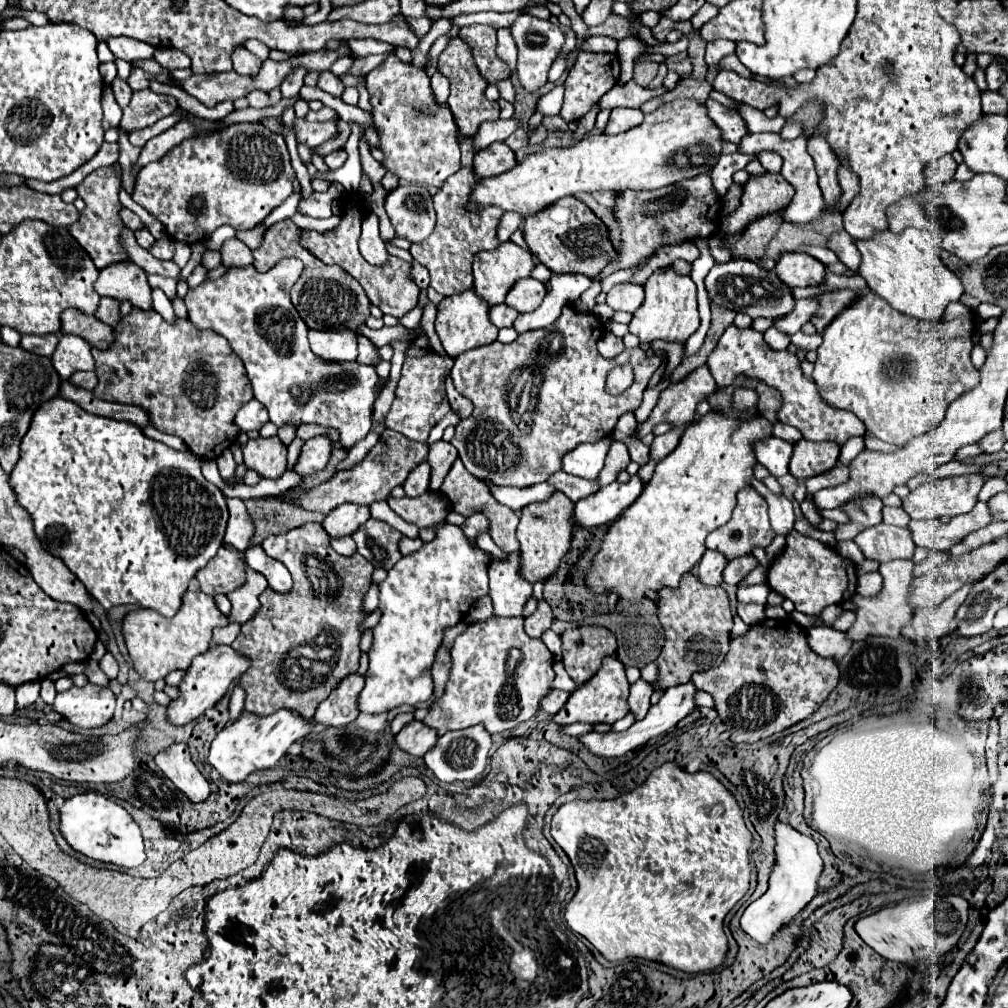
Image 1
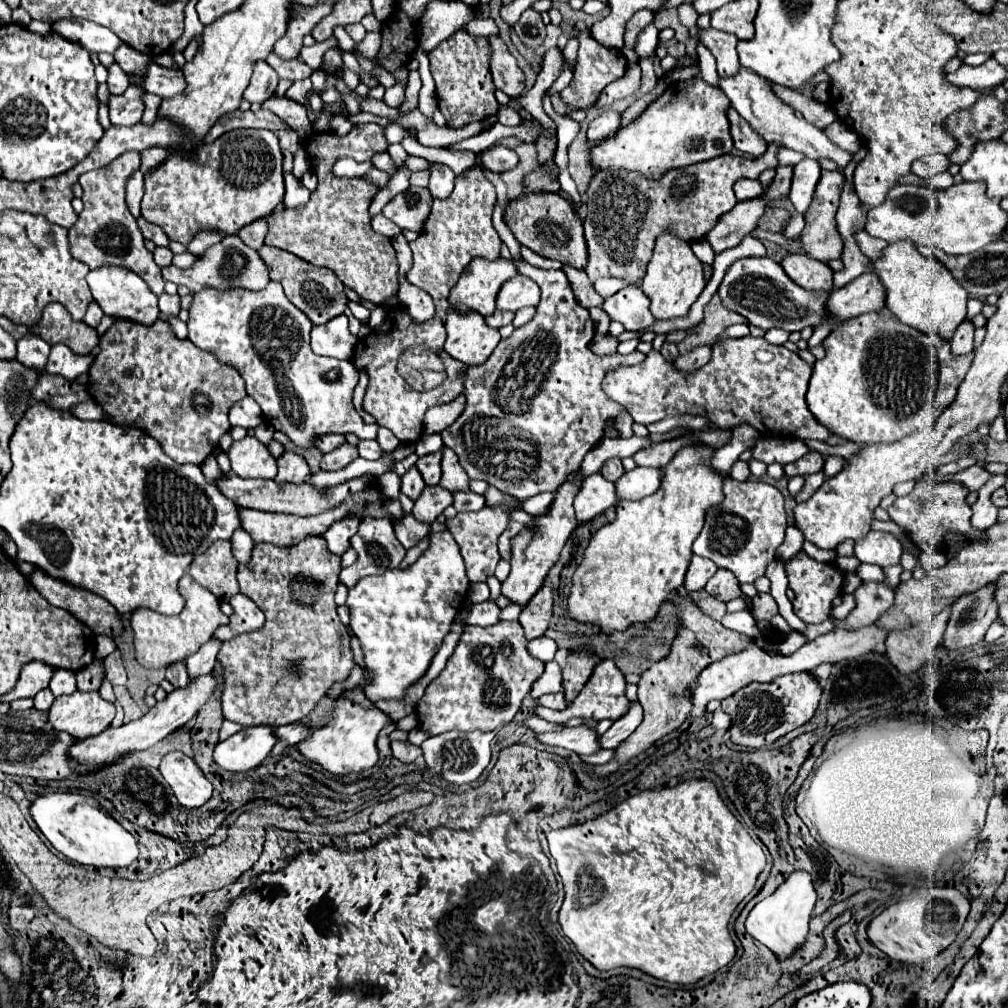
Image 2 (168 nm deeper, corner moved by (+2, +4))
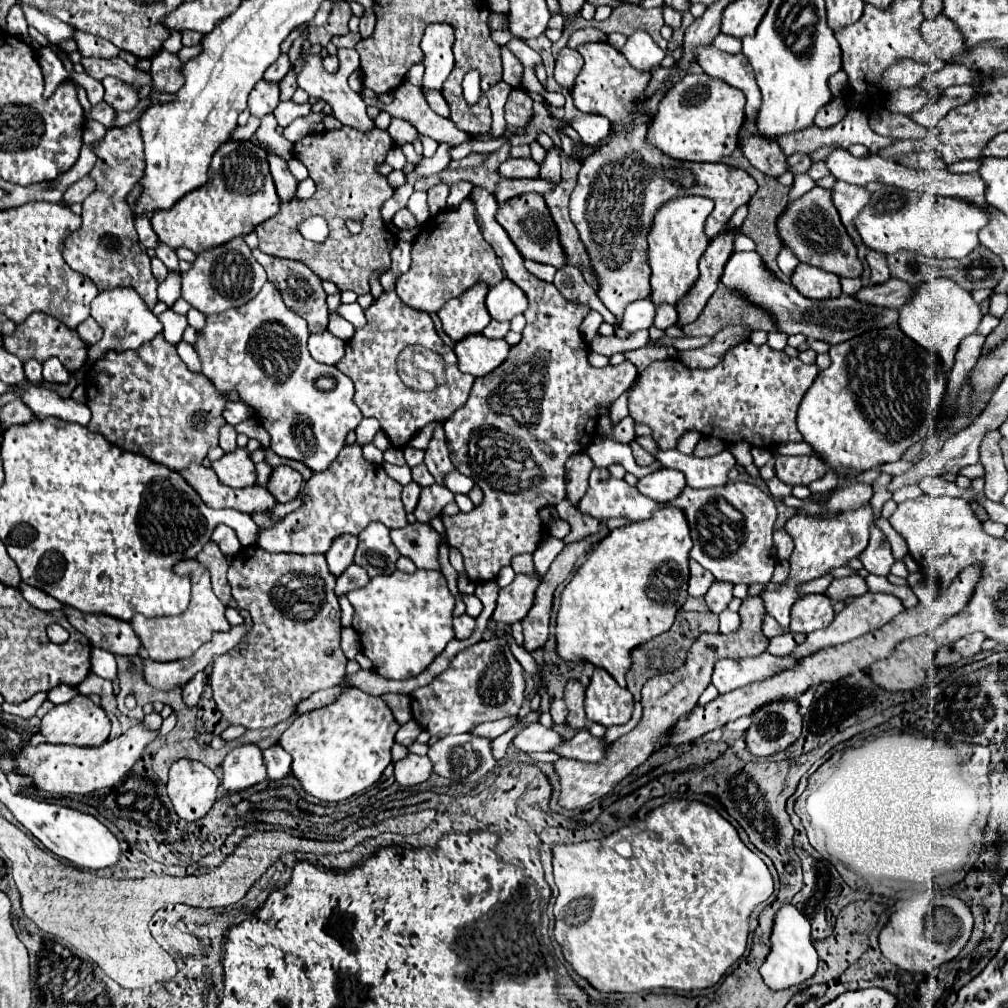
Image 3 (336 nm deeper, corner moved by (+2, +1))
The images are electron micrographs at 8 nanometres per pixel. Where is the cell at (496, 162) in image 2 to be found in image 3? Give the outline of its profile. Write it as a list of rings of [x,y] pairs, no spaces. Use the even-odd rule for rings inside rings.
[[[507,159],[499,167],[501,177],[539,177],[539,165],[533,159]]]

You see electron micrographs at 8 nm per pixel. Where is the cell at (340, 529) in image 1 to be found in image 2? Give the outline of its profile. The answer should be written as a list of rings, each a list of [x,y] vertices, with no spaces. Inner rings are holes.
[[[343,518],[341,522],[333,522],[333,526],[329,526],[329,530],[325,532],[329,550],[341,556],[349,548],[349,538],[357,532],[357,526],[357,518]]]

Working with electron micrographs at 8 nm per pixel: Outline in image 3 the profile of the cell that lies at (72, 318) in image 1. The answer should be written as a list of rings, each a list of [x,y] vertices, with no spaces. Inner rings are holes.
[[[33,313],[29,319],[15,325],[15,331],[11,335],[3,335],[3,345],[9,353],[19,357],[23,363],[29,359],[37,359],[39,363],[45,363],[49,357],[57,357],[69,373],[75,373],[87,361],[87,345],[81,341],[77,331],[71,331],[59,319],[53,319],[49,315],[45,317],[43,313]]]

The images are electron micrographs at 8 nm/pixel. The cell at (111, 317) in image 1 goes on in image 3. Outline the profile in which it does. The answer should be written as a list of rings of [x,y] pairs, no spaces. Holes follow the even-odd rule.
[[[89,317],[85,323],[81,323],[77,327],[77,333],[85,341],[85,345],[95,345],[101,339],[101,327],[93,321],[93,317]]]

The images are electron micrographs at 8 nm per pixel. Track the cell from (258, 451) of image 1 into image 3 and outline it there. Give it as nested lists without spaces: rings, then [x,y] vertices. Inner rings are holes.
[[[235,449],[233,453],[225,453],[221,459],[211,463],[211,469],[223,485],[233,489],[251,487],[257,481],[255,465],[249,459],[247,449]]]

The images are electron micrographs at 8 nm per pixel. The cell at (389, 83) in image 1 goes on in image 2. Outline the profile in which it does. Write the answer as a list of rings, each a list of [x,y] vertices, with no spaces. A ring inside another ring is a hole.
[[[431,162],[429,164],[429,192],[433,194],[433,198],[447,198],[453,190],[453,180],[455,180],[455,174],[449,166],[445,164],[437,164],[437,162]]]

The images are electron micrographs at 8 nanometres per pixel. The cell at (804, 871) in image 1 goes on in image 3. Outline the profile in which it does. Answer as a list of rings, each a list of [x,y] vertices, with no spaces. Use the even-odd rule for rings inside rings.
[[[791,903],[783,905],[775,917],[775,927],[771,935],[771,953],[767,955],[765,963],[759,969],[763,983],[771,991],[781,991],[781,989],[787,989],[811,979],[817,971],[817,965],[819,965],[819,957],[811,943],[811,925],[807,917],[801,915]]]

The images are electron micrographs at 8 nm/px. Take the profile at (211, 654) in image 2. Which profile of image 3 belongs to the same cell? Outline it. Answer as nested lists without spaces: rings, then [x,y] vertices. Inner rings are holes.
[[[197,673],[185,687],[183,687],[183,701],[187,707],[197,707],[199,695],[203,693],[203,679],[205,673]]]

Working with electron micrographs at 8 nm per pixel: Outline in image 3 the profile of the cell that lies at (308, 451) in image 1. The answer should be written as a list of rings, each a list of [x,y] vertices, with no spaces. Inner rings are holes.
[[[287,465],[273,469],[269,477],[269,493],[273,493],[273,499],[277,503],[293,501],[301,493],[301,487],[303,487],[301,475]]]

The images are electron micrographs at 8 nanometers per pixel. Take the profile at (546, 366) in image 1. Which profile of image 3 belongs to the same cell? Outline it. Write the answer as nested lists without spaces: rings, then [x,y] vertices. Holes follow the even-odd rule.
[[[473,187],[469,193],[477,209],[477,225],[485,241],[495,249],[497,257],[503,263],[505,275],[527,295],[529,309],[525,311],[527,327],[523,331],[523,339],[519,345],[511,347],[509,357],[503,365],[499,365],[493,373],[475,379],[471,395],[465,407],[457,409],[453,417],[443,425],[447,435],[447,445],[451,453],[451,461],[457,471],[471,477],[475,485],[483,491],[483,503],[473,507],[469,513],[457,513],[453,517],[441,515],[441,521],[447,531],[447,541],[463,555],[463,565],[471,581],[493,581],[501,567],[511,565],[511,559],[519,553],[533,553],[547,533],[539,511],[551,505],[557,505],[565,499],[565,461],[585,447],[597,437],[597,421],[599,421],[599,405],[615,401],[623,391],[629,389],[633,379],[637,377],[635,365],[623,361],[617,367],[595,369],[589,365],[587,355],[589,347],[579,333],[579,325],[585,315],[591,311],[587,303],[567,301],[553,283],[545,283],[533,277],[523,267],[523,257],[509,241],[505,229],[497,223],[497,201],[485,187]]]

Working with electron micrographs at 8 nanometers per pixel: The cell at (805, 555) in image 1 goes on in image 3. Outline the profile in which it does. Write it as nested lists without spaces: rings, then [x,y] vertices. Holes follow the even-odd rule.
[[[805,595],[791,609],[791,633],[811,633],[829,627],[835,617],[833,603],[827,595]]]

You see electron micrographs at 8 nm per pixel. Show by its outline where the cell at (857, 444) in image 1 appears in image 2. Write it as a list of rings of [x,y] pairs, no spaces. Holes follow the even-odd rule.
[[[827,456],[823,470],[825,470],[827,478],[831,478],[831,476],[837,474],[843,466],[845,466],[845,458],[841,458],[841,456]]]

